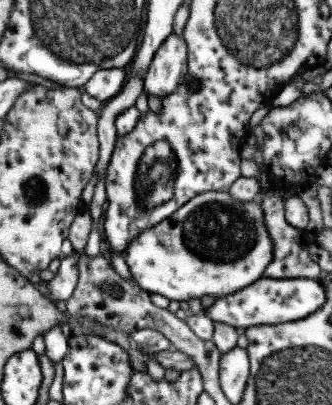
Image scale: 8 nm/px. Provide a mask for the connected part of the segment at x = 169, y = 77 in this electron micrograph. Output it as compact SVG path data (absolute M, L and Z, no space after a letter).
M171 33L153 55L144 76L148 97L165 98L184 82L188 74L188 48L183 35Z

